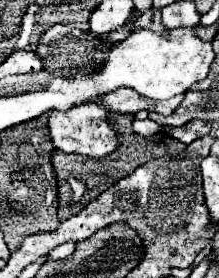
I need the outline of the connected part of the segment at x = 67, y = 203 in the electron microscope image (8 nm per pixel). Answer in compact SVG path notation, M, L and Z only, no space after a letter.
M121 134L121 144L115 152L103 156L103 158L79 158L77 154L63 154L59 150L53 152L53 170L57 174L59 184L59 220L67 220L71 214L77 214L87 206L91 200L95 200L101 192L105 192L109 186L113 186L117 180L129 176L137 166L145 164L147 160L161 158L161 156L177 156L185 150L185 146L171 138L169 134L155 134L149 138L141 138L137 134Z

